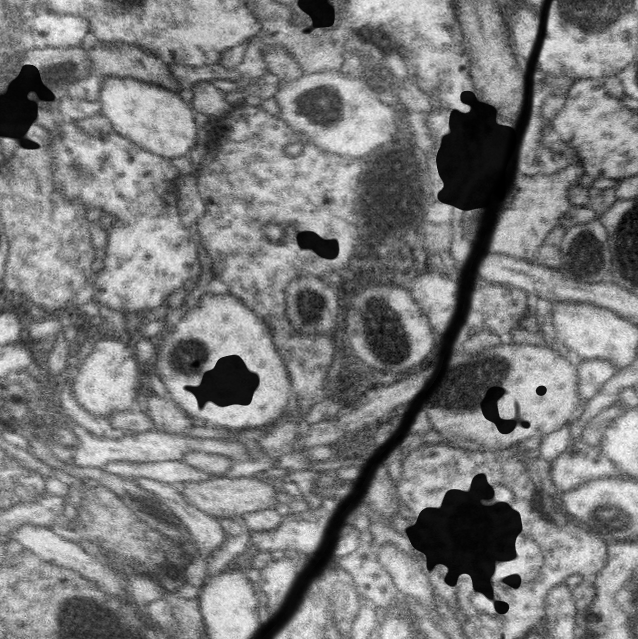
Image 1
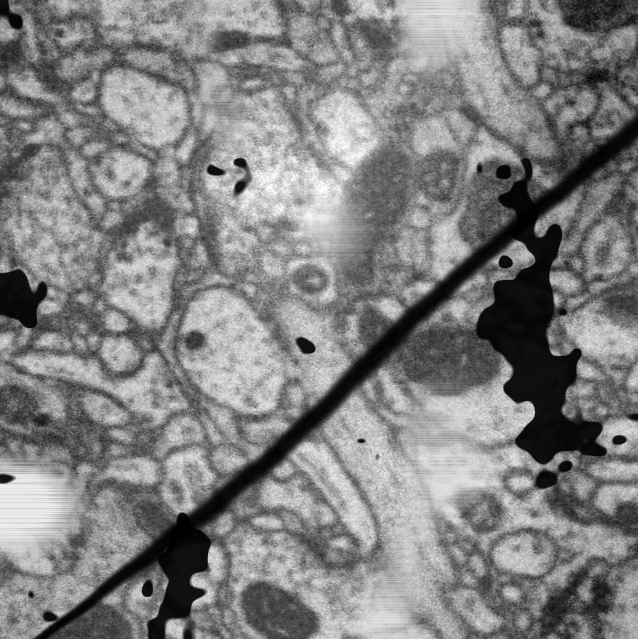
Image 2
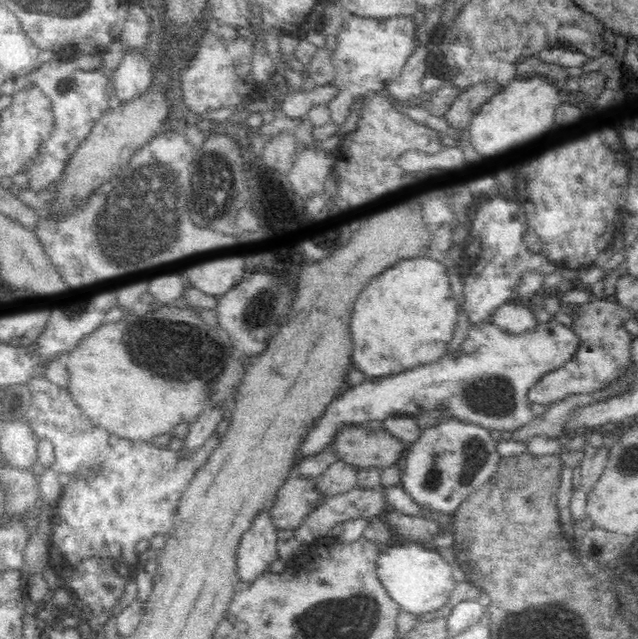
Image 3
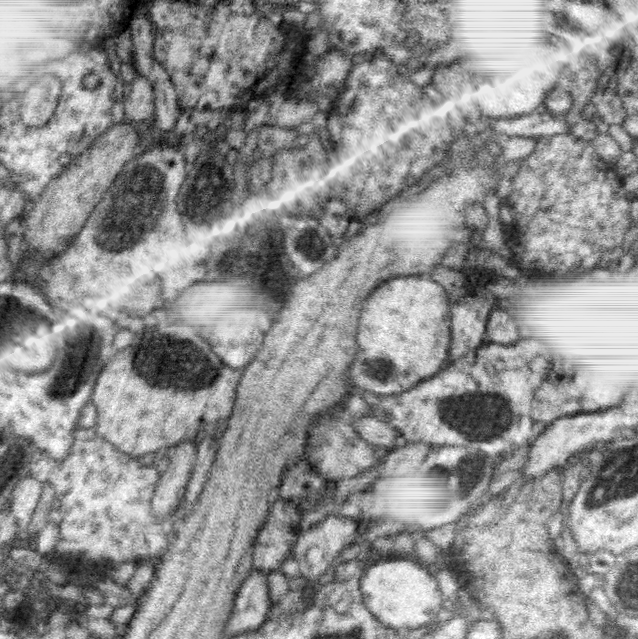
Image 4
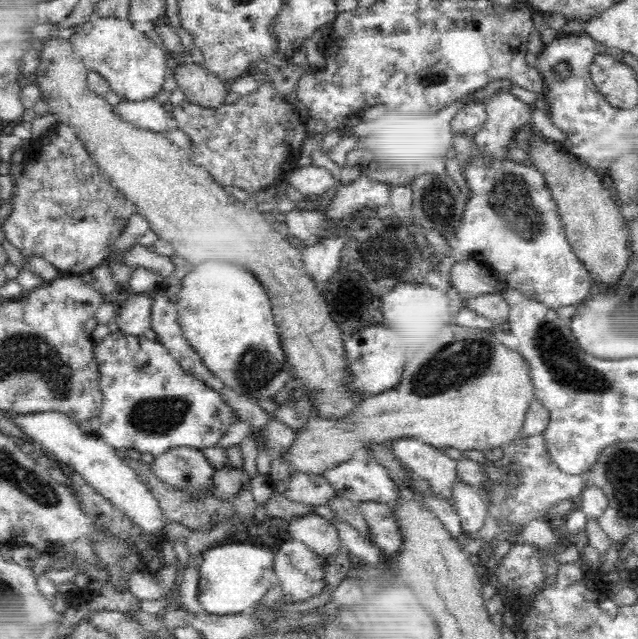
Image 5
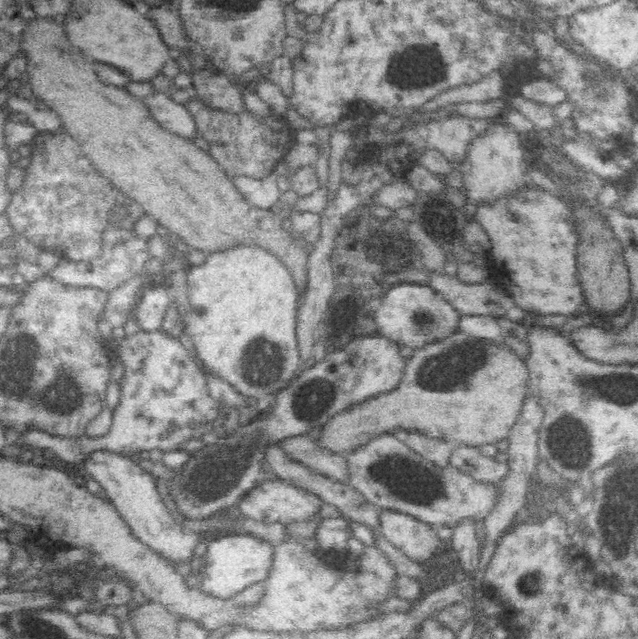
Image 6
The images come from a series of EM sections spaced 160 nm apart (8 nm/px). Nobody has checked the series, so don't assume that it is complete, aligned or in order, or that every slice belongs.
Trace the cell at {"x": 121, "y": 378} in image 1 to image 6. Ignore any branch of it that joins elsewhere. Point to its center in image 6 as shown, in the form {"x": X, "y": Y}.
{"x": 150, "y": 313}

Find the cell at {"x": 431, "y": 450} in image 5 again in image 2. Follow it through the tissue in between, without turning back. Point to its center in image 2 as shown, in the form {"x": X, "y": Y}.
{"x": 468, "y": 489}

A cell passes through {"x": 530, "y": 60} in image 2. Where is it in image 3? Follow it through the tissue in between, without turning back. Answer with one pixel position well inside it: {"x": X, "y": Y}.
{"x": 129, "y": 82}

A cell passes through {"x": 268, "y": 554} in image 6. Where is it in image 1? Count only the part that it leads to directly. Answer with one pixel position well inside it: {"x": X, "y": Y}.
{"x": 230, "y": 609}

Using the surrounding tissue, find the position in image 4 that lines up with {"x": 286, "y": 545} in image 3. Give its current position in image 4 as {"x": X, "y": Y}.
{"x": 288, "y": 576}

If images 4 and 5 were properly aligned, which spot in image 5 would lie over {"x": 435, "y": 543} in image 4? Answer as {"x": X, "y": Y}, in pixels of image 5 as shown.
{"x": 193, "y": 535}

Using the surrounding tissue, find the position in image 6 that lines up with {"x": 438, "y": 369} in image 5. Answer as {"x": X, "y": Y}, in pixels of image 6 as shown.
{"x": 436, "y": 363}

